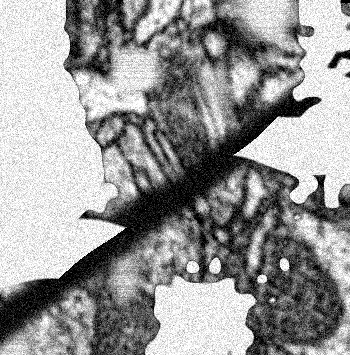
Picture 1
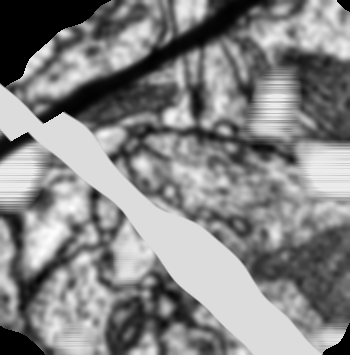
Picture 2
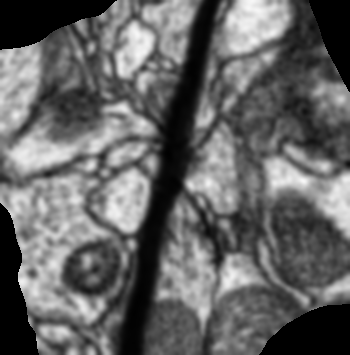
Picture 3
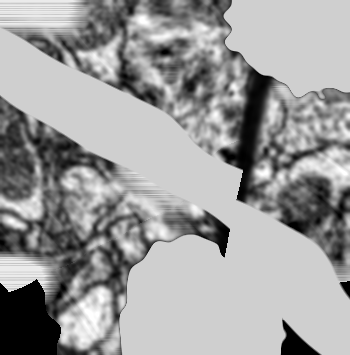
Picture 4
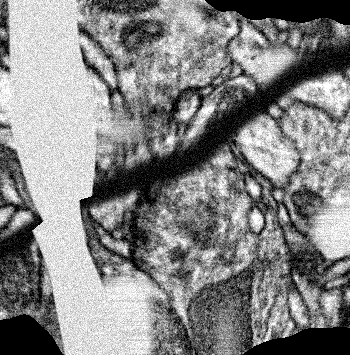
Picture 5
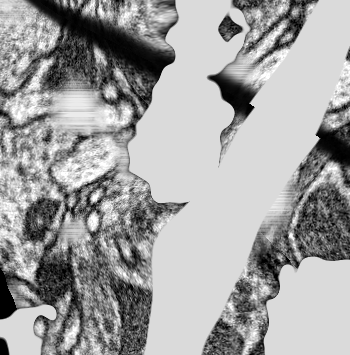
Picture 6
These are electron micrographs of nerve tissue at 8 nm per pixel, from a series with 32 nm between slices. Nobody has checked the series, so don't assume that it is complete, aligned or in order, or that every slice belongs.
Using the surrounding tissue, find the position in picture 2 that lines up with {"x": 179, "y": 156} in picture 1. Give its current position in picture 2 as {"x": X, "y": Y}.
{"x": 133, "y": 112}

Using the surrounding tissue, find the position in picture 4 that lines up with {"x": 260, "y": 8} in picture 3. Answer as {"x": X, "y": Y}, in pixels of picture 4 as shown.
{"x": 85, "y": 330}

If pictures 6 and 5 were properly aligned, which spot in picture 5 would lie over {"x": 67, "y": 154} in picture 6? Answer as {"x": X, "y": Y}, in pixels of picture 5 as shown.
{"x": 285, "y": 140}

